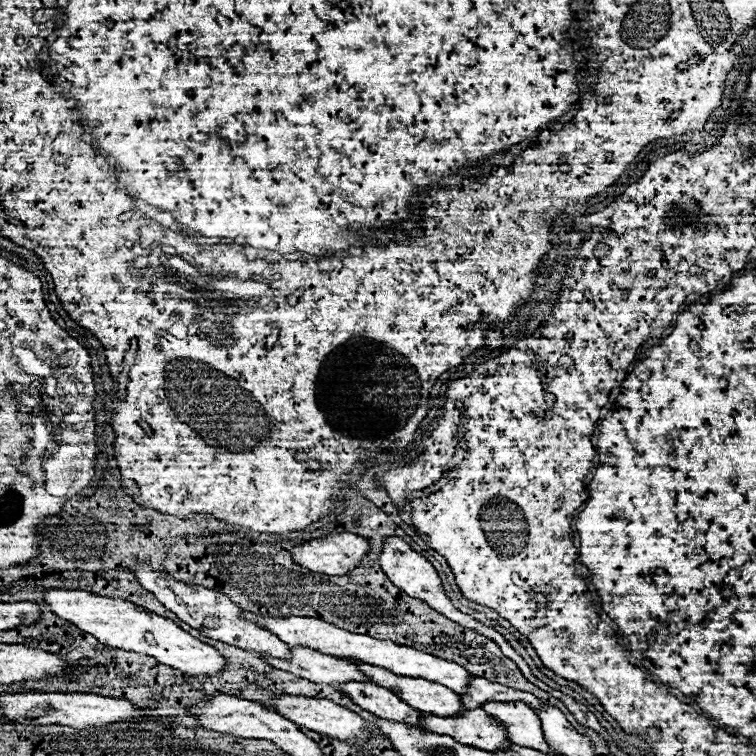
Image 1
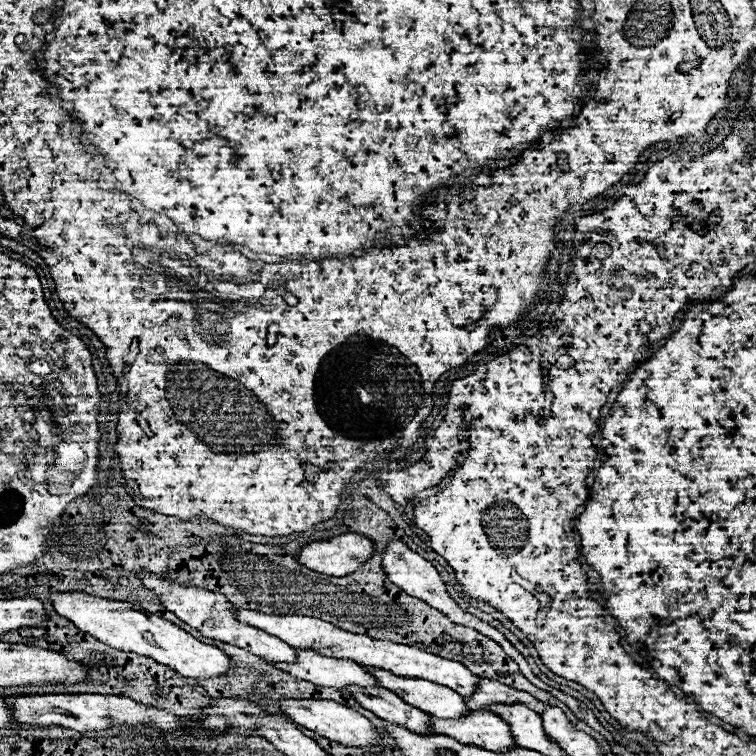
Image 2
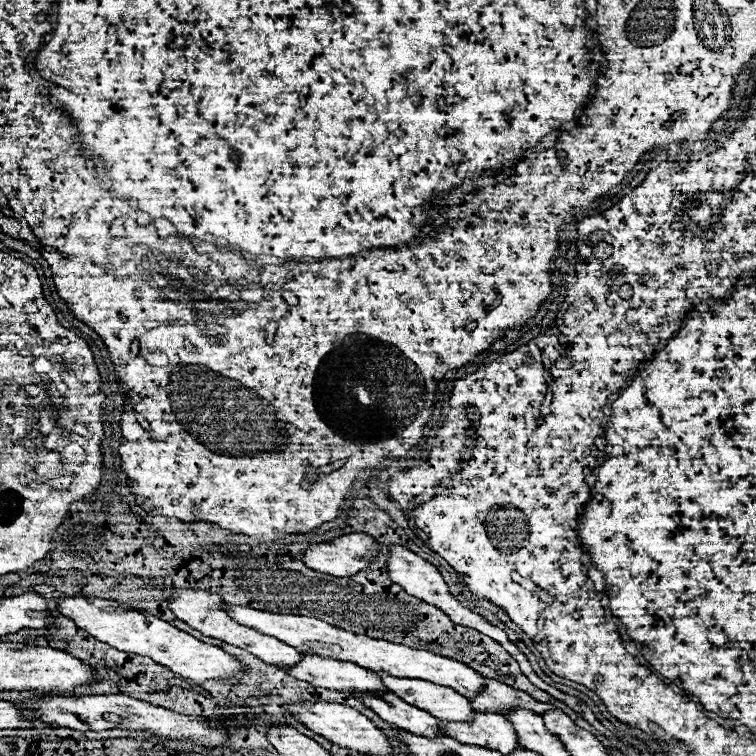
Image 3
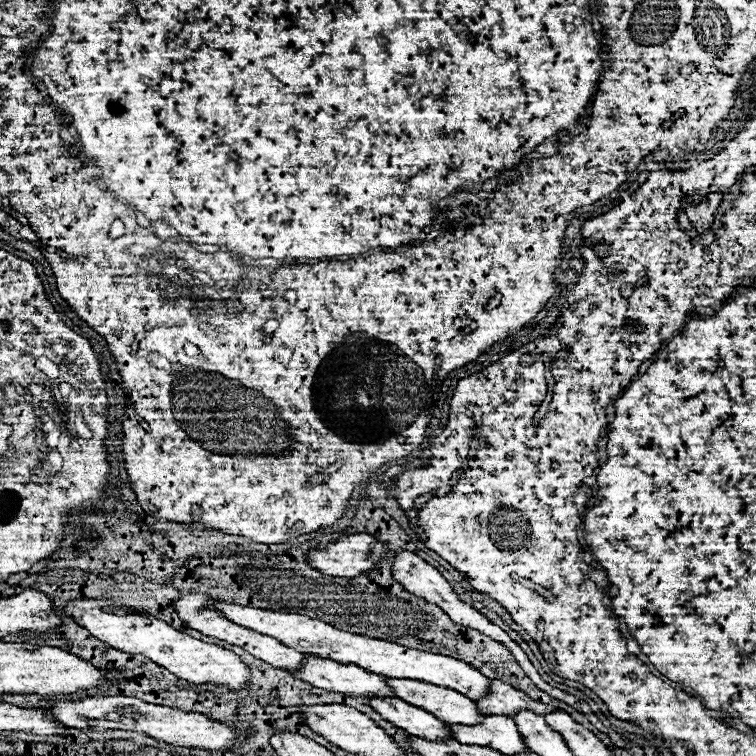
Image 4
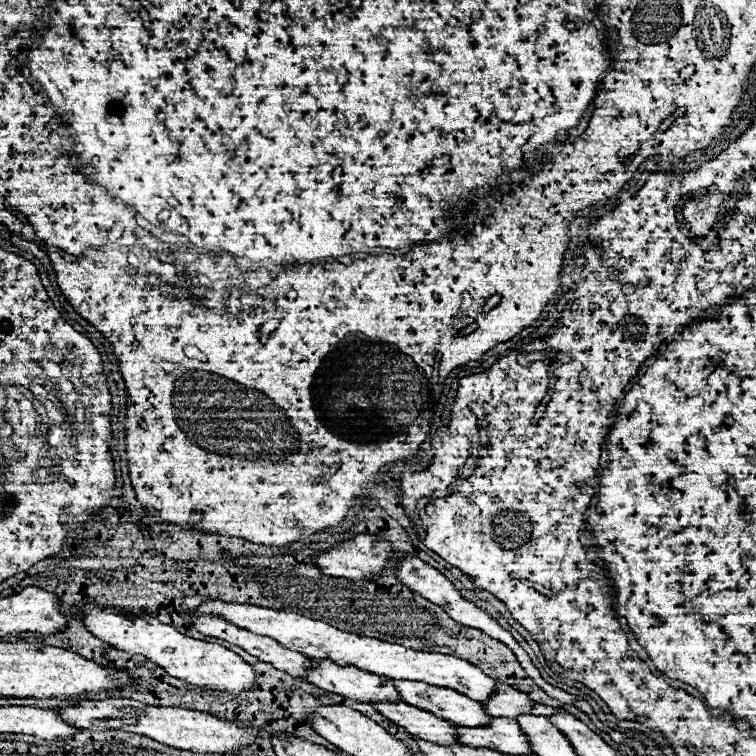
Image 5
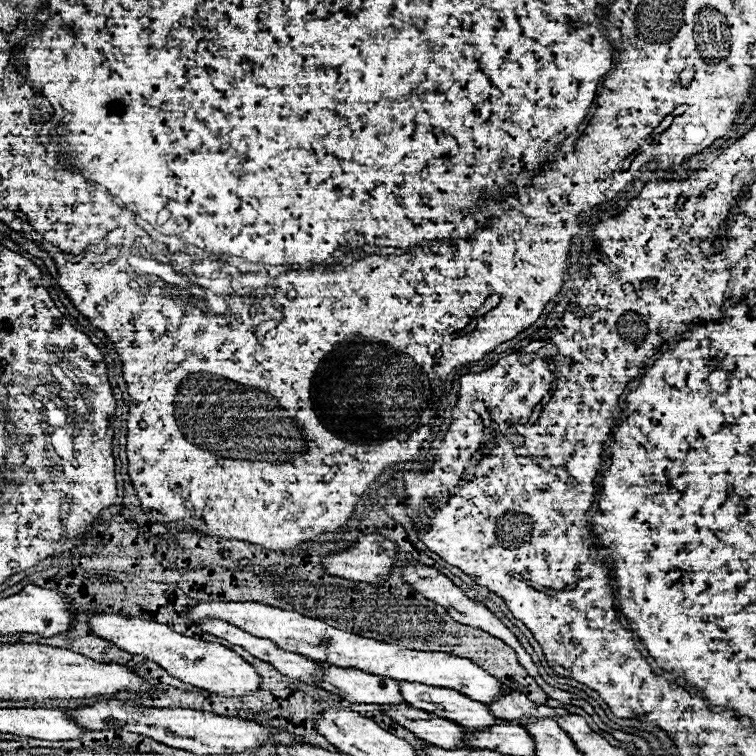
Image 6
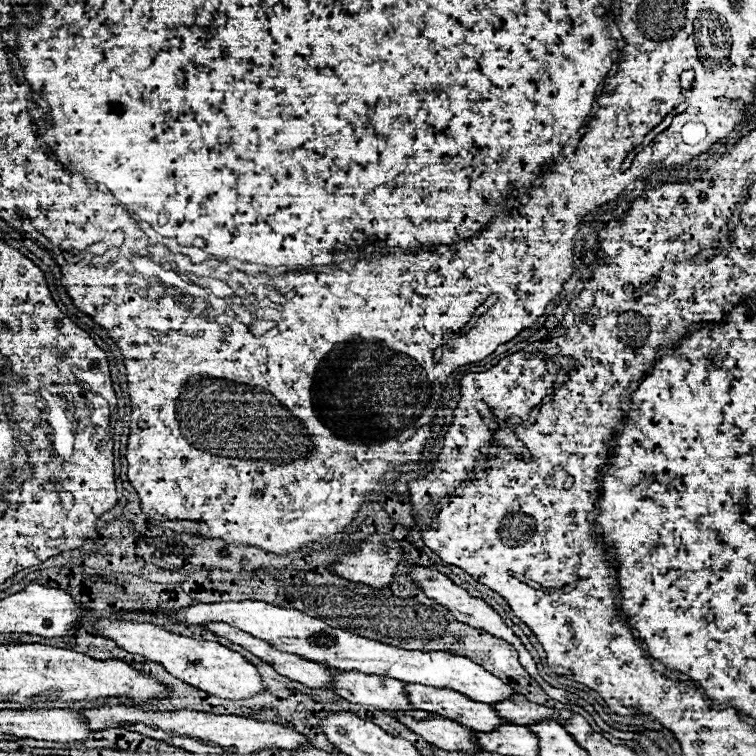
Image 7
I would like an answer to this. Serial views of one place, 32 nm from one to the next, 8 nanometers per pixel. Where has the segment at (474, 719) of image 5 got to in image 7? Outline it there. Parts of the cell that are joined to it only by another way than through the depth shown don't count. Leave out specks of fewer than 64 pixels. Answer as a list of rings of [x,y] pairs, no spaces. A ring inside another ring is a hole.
[[[406,684],[408,698],[418,710],[444,714],[464,726],[472,726],[476,732],[492,732],[504,724],[510,724],[506,718],[500,718],[490,704],[474,702],[460,692],[448,688],[432,688],[422,684]]]

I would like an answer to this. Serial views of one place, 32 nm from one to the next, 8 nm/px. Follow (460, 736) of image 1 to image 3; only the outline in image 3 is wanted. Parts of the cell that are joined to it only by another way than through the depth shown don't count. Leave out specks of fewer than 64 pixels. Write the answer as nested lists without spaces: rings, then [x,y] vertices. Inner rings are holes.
[[[476,714],[474,722],[440,722],[440,728],[458,742],[468,742],[472,746],[484,746],[488,750],[498,750],[502,754],[512,754],[522,748],[516,738],[512,722],[502,714]]]

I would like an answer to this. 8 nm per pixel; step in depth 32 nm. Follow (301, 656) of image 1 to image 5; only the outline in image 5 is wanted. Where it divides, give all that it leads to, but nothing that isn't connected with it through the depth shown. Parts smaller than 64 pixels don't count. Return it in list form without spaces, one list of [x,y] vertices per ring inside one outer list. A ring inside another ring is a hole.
[[[316,662],[316,670],[312,670],[312,674],[308,674],[308,678],[312,678],[310,684],[314,684],[326,692],[334,692],[334,694],[340,694],[344,698],[364,702],[364,704],[400,700],[400,694],[390,678],[376,676],[376,674],[364,674],[364,670],[356,670],[356,666],[332,666],[332,662]]]

